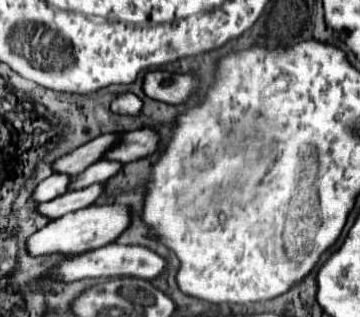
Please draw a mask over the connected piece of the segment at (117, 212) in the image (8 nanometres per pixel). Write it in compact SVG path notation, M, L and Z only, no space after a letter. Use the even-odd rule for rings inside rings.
M91 205L79 211L73 211L69 215L63 215L59 219L49 221L43 229L35 231L25 247L27 253L33 257L41 257L41 255L51 255L51 253L61 253L61 255L77 255L77 253L85 253L91 249L99 249L107 243L113 243L117 235L121 235L129 225L129 207L123 205Z

